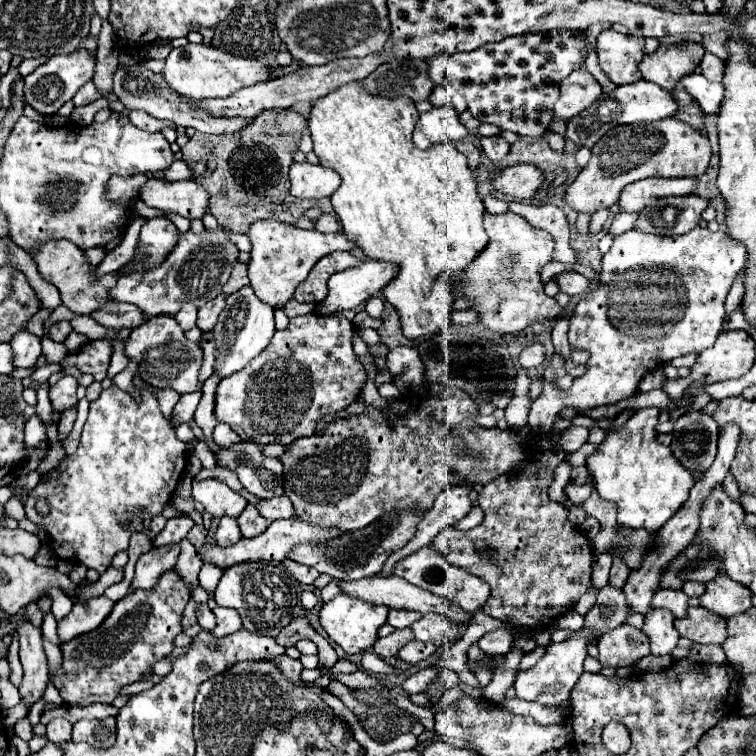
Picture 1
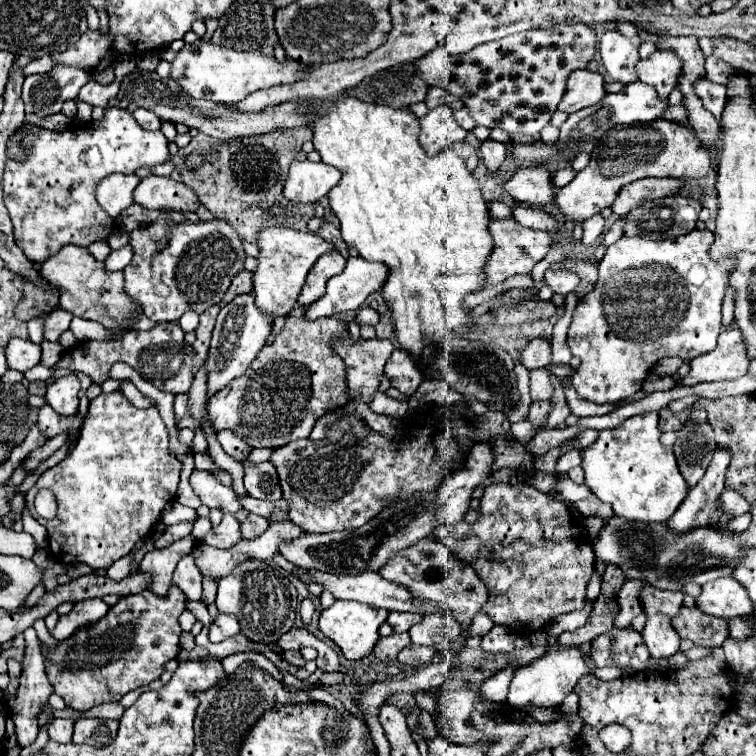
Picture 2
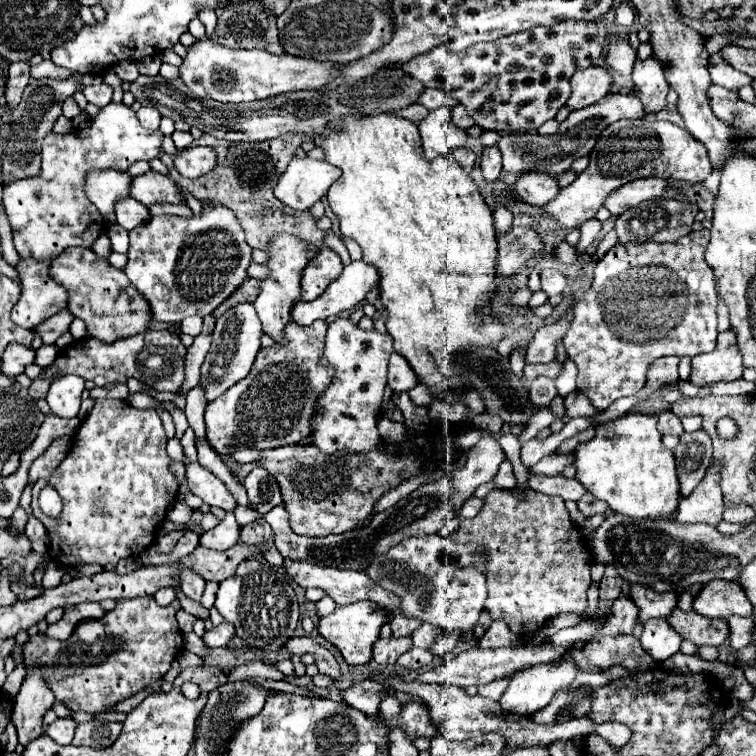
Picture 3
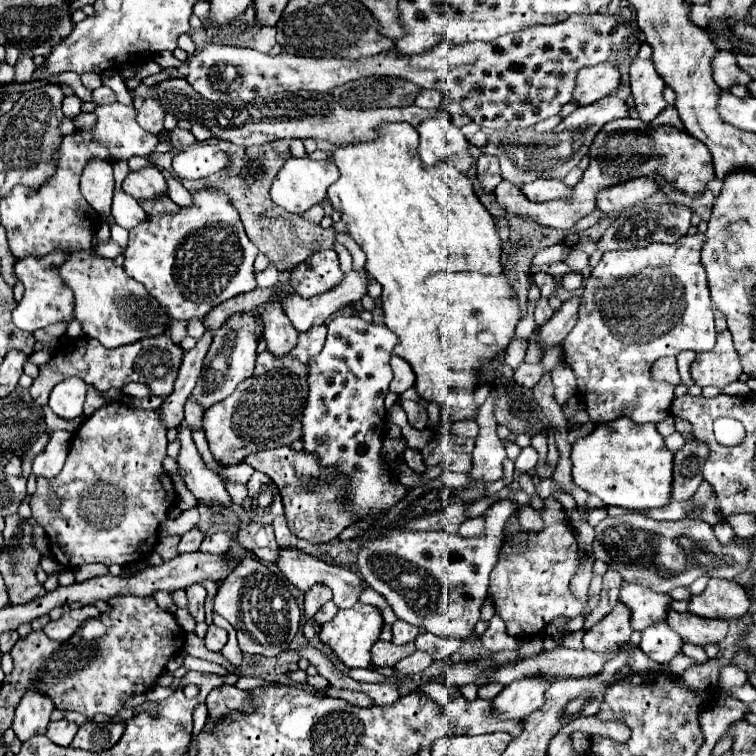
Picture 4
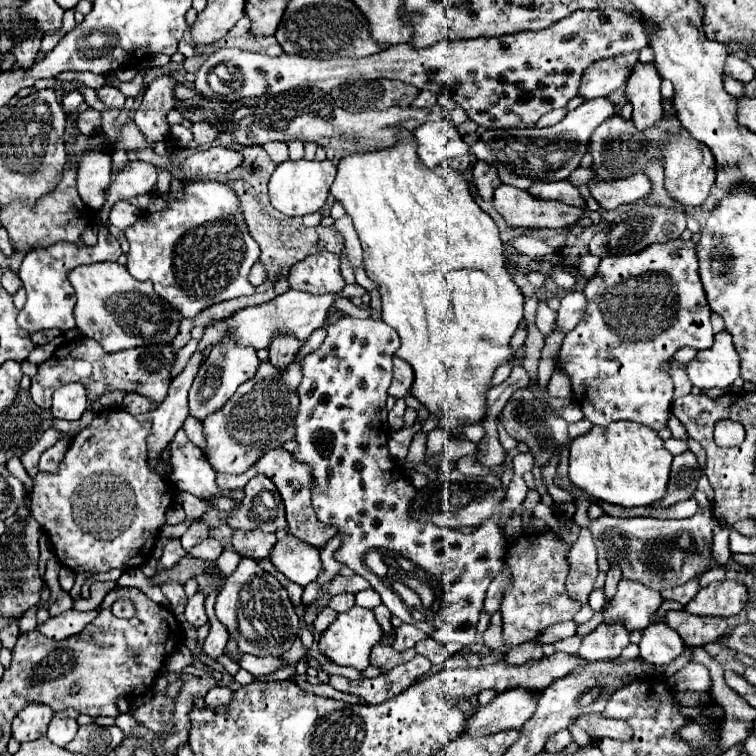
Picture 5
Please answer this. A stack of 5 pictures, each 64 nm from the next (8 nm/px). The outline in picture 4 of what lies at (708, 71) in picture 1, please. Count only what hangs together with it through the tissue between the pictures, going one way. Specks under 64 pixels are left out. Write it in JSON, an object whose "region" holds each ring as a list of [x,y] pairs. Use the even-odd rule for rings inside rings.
{"region":[[[722,50],[714,56],[714,80],[716,84],[720,84],[722,88],[728,88],[732,84],[748,84],[752,78],[748,76],[748,72],[740,70],[740,66],[736,64],[736,58],[732,56],[732,52]]]}

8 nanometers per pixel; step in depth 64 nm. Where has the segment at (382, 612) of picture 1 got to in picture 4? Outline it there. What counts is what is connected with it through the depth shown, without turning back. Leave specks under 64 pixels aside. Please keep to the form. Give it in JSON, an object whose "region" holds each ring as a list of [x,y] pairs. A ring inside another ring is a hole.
{"region":[[[354,604],[348,610],[338,610],[338,614],[334,616],[332,622],[326,622],[320,628],[320,642],[326,644],[336,656],[338,660],[348,666],[348,668],[368,668],[370,666],[370,648],[374,646],[374,642],[378,642],[380,632],[382,632],[382,616],[380,610],[368,604]]]}

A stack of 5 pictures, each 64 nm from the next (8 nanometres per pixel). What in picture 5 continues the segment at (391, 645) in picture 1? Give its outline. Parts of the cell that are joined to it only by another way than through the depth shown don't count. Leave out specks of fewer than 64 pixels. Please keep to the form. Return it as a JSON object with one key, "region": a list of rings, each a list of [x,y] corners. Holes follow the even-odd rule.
{"region":[[[376,644],[372,648],[372,654],[370,654],[370,664],[380,668],[382,672],[390,672],[396,664],[404,664],[408,660],[412,660],[416,656],[414,648],[406,650],[406,652],[396,652],[392,646],[386,646],[386,644]]]}

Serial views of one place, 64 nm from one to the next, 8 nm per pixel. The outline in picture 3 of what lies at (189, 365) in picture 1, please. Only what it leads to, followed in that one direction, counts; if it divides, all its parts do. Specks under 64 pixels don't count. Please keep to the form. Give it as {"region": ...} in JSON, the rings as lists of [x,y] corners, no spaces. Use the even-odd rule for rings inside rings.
{"region":[[[150,330],[140,336],[132,336],[128,340],[118,340],[116,344],[104,344],[96,338],[74,340],[66,348],[60,348],[56,360],[42,370],[40,378],[32,382],[30,398],[32,400],[46,398],[54,376],[64,374],[82,376],[84,380],[92,380],[96,386],[108,386],[114,382],[124,384],[124,378],[136,378],[152,386],[156,392],[178,392],[184,382],[184,356],[186,346],[180,342],[176,334],[170,334],[168,330],[160,332]]]}

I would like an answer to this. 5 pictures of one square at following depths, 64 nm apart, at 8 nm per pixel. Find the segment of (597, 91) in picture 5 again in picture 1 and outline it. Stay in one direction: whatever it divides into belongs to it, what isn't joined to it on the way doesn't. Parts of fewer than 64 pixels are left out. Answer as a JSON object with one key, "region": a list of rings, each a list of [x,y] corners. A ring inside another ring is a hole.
{"region":[[[576,70],[560,84],[560,98],[554,108],[554,116],[562,120],[570,120],[572,116],[586,110],[590,104],[594,104],[602,96],[602,86],[598,80],[586,72]]]}

